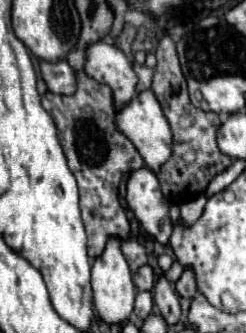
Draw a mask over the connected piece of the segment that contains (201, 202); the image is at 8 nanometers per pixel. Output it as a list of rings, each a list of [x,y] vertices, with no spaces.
[[[202,193],[202,195],[196,195],[194,199],[190,199],[190,201],[186,201],[184,205],[182,205],[182,219],[184,219],[184,223],[186,225],[190,225],[190,223],[194,223],[200,215],[202,215],[202,211],[204,211],[204,205],[206,205],[206,195]]]

